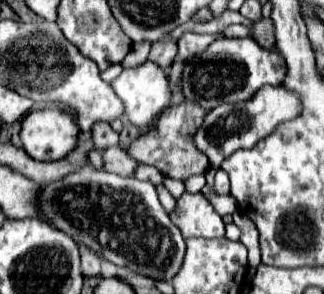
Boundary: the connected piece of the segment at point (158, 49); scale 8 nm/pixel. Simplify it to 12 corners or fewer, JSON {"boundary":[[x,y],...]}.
{"boundary":[[177,40],[151,44],[149,60],[169,68],[177,58]]}

